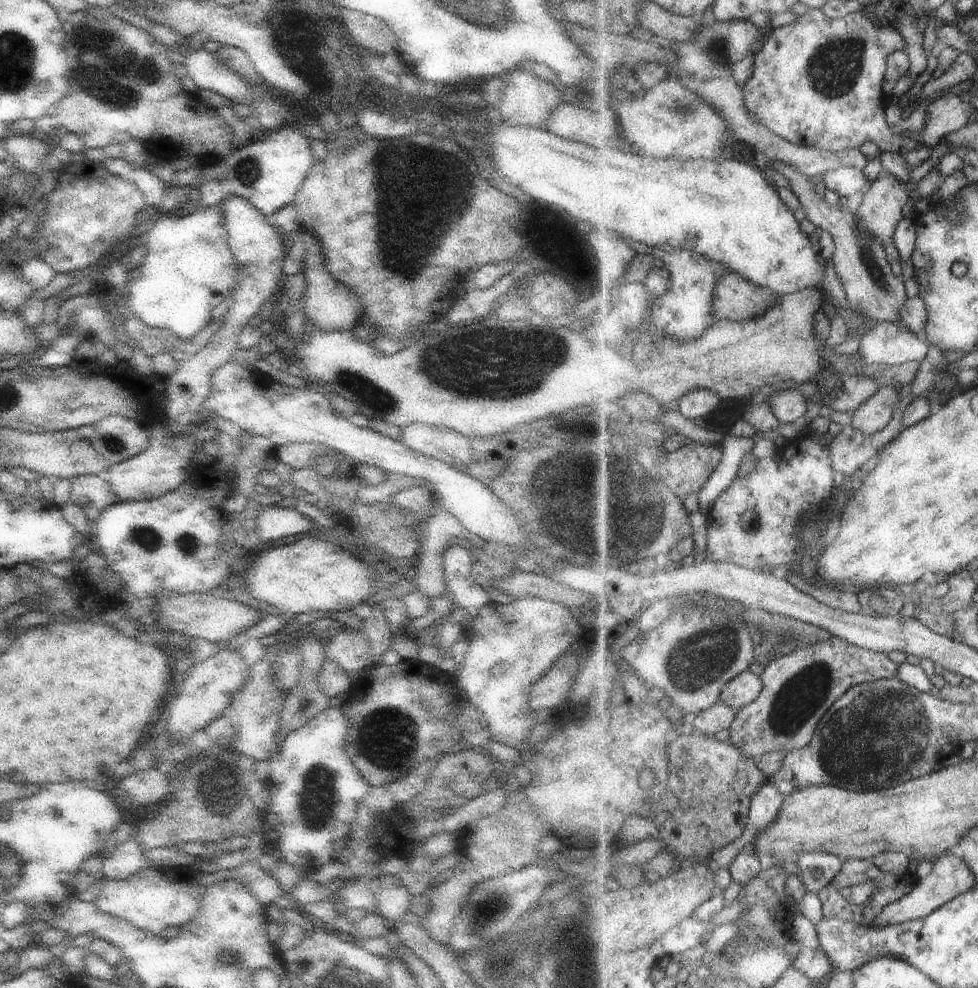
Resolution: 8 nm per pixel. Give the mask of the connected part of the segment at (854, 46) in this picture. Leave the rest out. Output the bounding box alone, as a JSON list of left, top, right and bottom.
[744,8,920,155]

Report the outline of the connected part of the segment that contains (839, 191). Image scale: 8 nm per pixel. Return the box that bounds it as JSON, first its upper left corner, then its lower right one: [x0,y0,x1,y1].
[822,167,869,196]

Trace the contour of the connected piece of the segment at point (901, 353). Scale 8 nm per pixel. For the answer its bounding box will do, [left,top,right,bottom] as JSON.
[858,322,929,365]

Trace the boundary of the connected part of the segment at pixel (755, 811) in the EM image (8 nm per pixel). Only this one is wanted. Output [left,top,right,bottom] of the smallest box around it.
[749,782,785,832]

